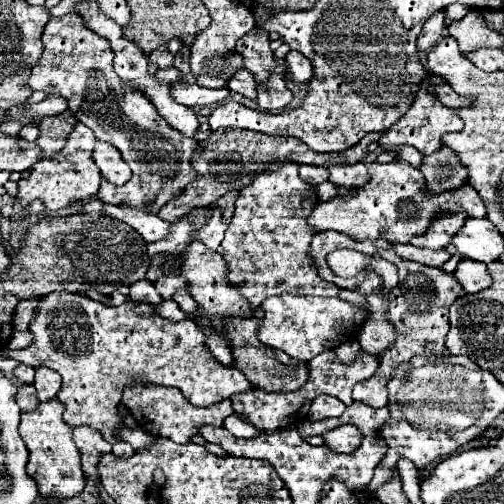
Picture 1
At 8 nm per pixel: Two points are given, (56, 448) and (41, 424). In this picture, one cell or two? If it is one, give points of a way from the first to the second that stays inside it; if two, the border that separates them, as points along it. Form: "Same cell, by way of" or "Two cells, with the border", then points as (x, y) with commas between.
Same cell, by way of (51, 435)

